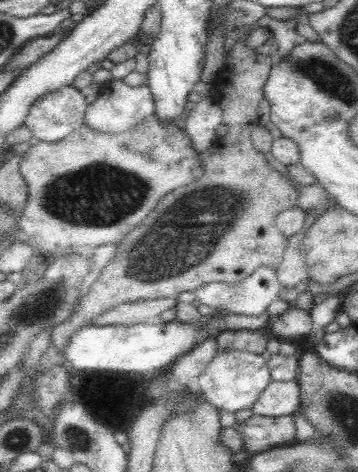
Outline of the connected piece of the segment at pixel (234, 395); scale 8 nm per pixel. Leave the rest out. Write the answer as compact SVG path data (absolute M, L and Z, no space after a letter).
M238 350L217 353L206 365L206 369L198 375L194 385L201 391L201 395L220 411L236 413L240 409L251 409L252 404L271 382L264 356Z

